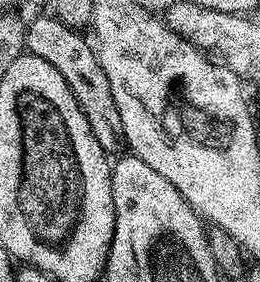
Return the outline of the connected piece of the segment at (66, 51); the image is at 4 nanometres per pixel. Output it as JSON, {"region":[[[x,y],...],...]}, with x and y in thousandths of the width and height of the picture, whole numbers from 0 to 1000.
{"region":[[[162,57],[131,78],[123,71],[104,89],[96,167],[119,195],[169,206],[177,220],[192,220],[238,262],[238,277],[250,277],[258,301],[269,305],[304,383],[331,404],[331,426],[362,468],[362,489],[377,493],[404,539],[446,546],[477,518],[469,500],[477,465],[469,461],[454,376],[442,372],[427,348],[400,355],[400,362],[346,362],[319,340],[304,305],[369,305],[381,291],[388,301],[400,259],[388,248],[388,227],[373,213],[365,167],[342,145],[335,152],[327,135],[304,121],[312,117],[296,103],[250,89],[242,74],[212,57]]]}

